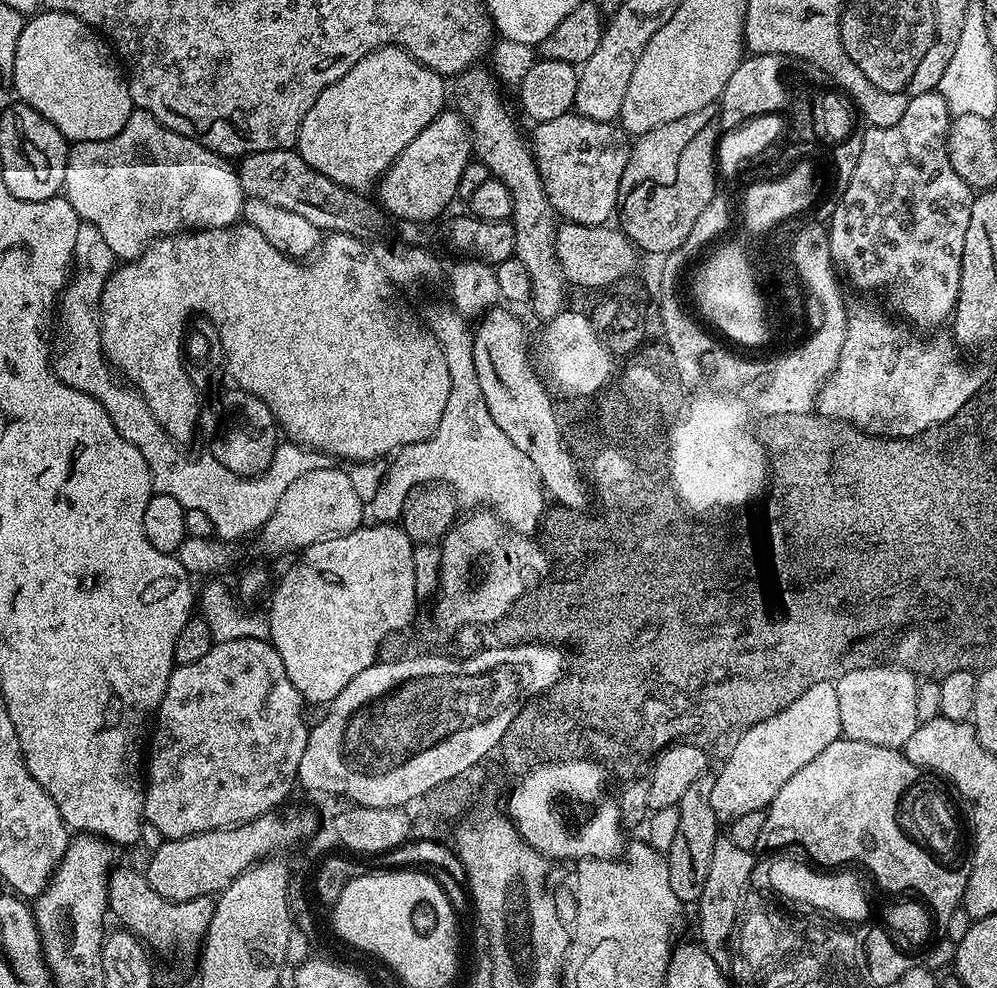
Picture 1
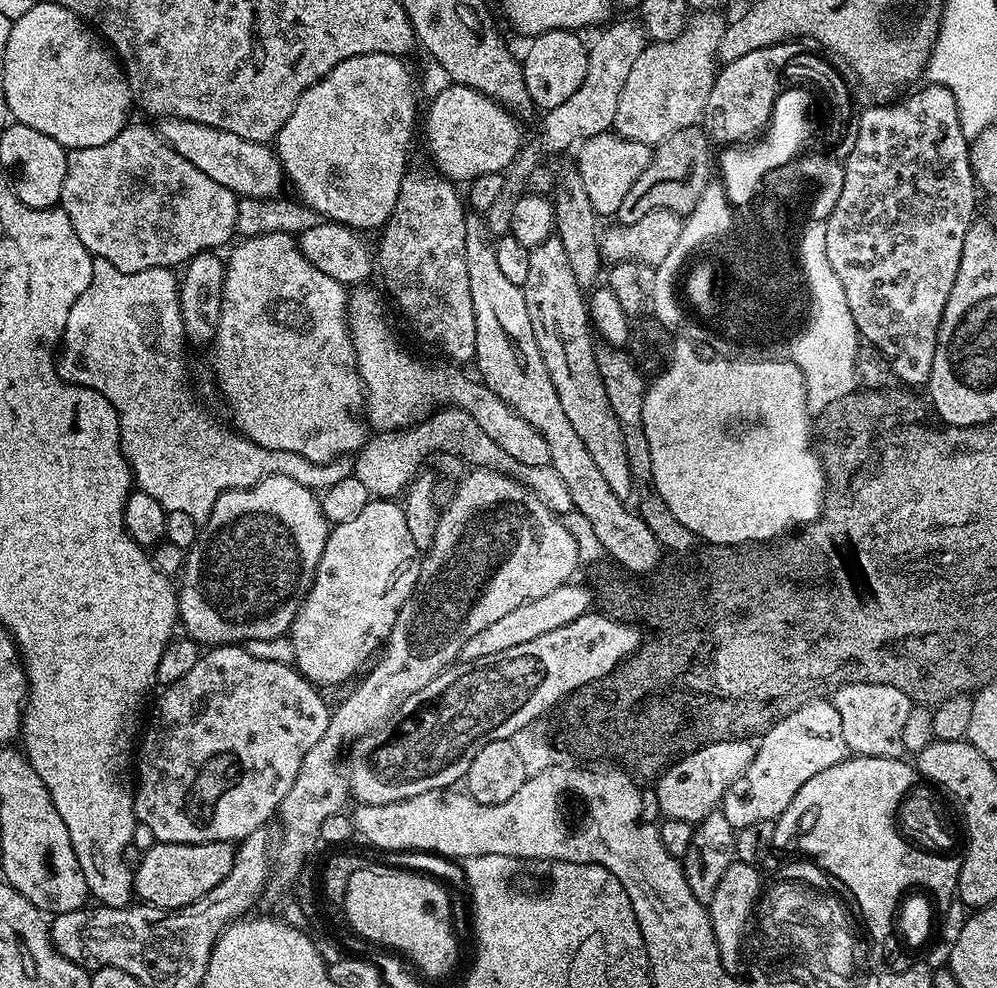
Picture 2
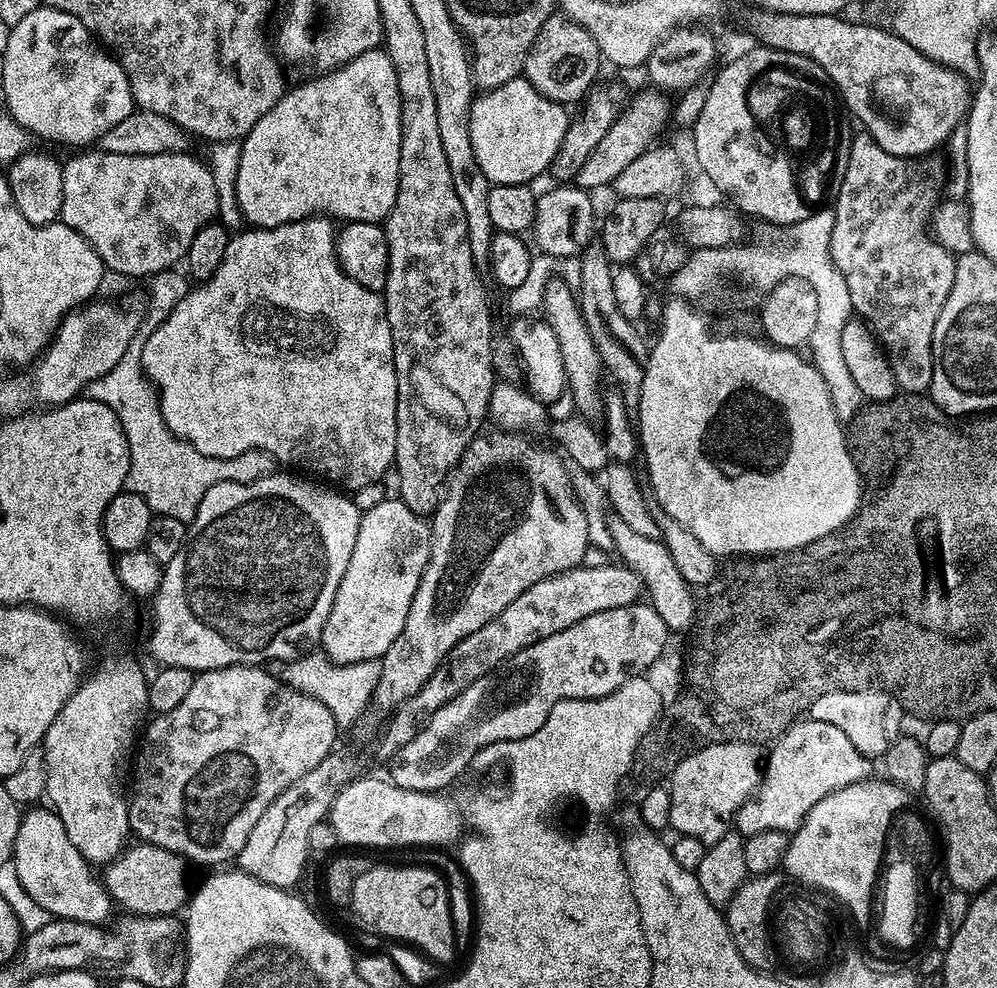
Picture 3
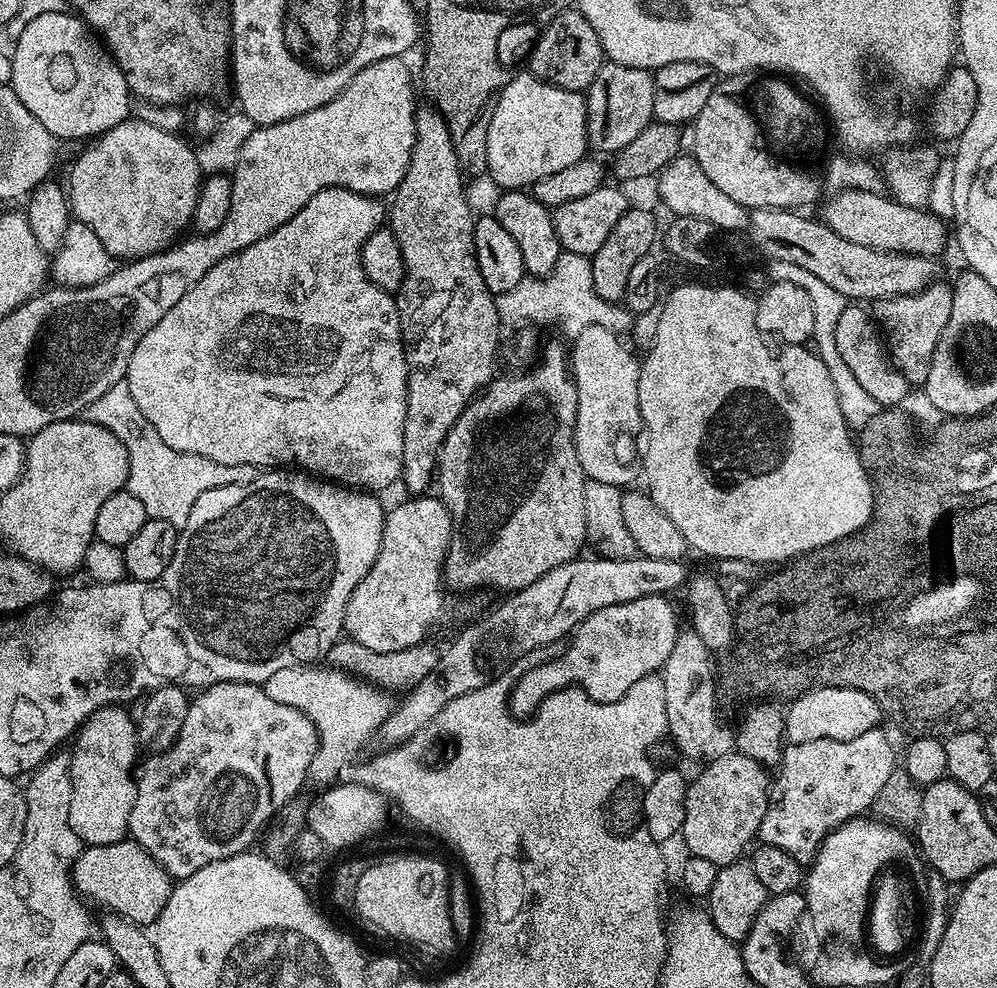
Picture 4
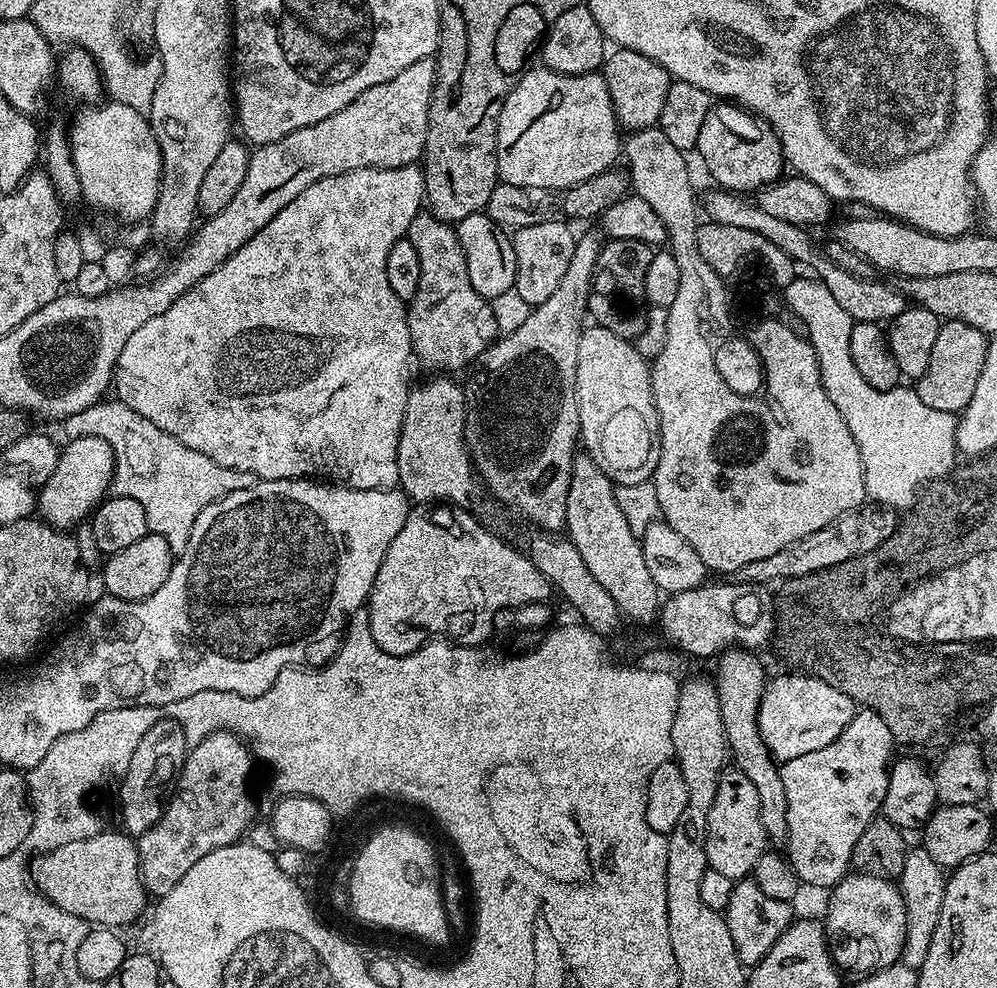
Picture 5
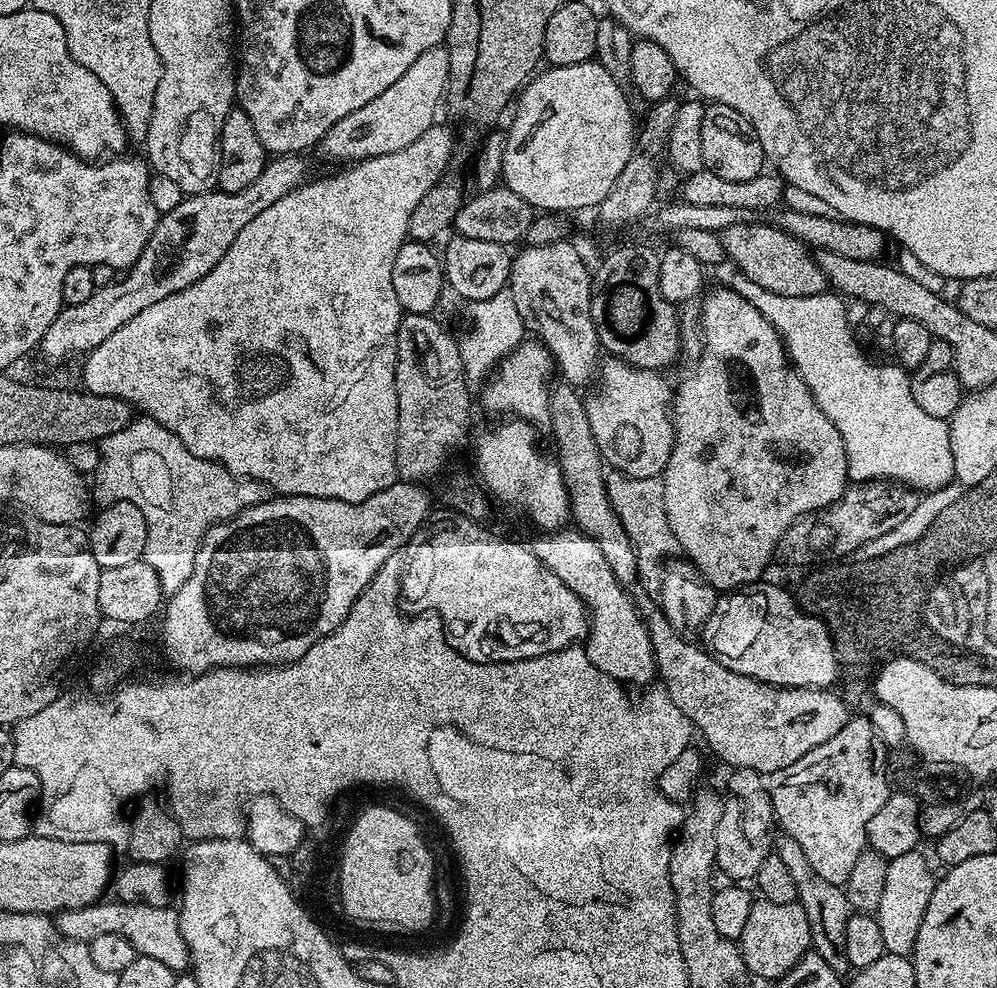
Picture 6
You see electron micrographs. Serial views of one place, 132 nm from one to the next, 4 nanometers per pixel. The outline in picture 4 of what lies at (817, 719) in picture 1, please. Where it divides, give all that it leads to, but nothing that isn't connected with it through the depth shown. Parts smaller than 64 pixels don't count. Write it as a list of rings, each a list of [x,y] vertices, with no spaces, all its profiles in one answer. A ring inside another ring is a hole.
[[[871,728],[853,740],[788,744],[768,793],[768,809],[762,818],[759,843],[786,850],[804,866],[815,858],[828,833],[847,820],[863,817],[878,798],[878,790],[886,786],[886,778],[898,768],[898,752],[892,749],[882,729]]]

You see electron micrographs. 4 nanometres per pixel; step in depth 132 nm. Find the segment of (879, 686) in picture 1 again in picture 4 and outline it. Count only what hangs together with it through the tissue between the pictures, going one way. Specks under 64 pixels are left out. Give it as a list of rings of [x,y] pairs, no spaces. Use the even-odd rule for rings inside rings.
[[[814,688],[803,692],[787,705],[784,718],[784,735],[788,744],[801,744],[815,740],[853,740],[858,734],[881,723],[880,704],[862,694],[862,690],[849,688]]]

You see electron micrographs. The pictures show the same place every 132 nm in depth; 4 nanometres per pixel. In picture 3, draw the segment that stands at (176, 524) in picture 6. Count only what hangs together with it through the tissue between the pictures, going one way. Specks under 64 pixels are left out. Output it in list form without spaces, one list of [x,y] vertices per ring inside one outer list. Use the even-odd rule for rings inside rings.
[[[132,343],[122,354],[118,364],[105,376],[90,382],[86,389],[87,399],[110,406],[110,410],[118,414],[118,422],[122,422],[122,430],[130,446],[127,491],[141,496],[157,516],[169,516],[191,522],[196,516],[205,491],[210,490],[210,486],[218,482],[250,484],[259,476],[267,476],[277,471],[278,461],[268,452],[247,452],[234,458],[210,458],[194,450],[194,446],[177,439],[174,433],[168,431],[162,434],[165,426],[154,428],[154,434],[148,438],[148,396],[156,394],[156,390],[148,383],[148,377],[144,374],[144,367],[140,364],[140,350],[139,343]],[[154,436],[158,442],[168,442],[166,438],[175,438],[170,440],[172,446],[176,446],[172,448],[172,454],[166,452],[162,444],[152,444]]]

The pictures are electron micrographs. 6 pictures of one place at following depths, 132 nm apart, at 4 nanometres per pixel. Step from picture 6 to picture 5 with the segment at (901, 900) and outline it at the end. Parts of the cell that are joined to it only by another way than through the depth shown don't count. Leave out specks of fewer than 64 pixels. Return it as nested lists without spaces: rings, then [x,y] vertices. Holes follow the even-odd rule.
[[[923,846],[911,849],[902,866],[902,874],[898,878],[898,885],[904,899],[906,916],[906,942],[899,945],[899,963],[914,969],[919,969],[922,962],[926,962],[926,953],[930,950],[930,938],[934,938],[934,926],[938,926],[938,914],[942,914],[942,898],[946,894],[945,869],[941,868]]]

